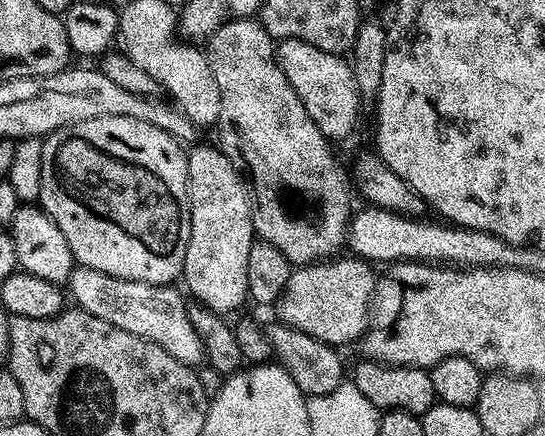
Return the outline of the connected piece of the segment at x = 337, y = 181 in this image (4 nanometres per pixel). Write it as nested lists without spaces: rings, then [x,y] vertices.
[[[247,19],[229,21],[220,27],[204,45],[204,54],[220,91],[220,113],[216,124],[217,144],[222,154],[239,171],[244,171],[250,190],[254,232],[261,240],[272,243],[276,251],[288,258],[291,266],[313,265],[343,252],[352,220],[350,193],[352,181],[348,169],[338,162],[331,142],[312,123],[304,103],[292,91],[292,83],[284,75],[276,56],[275,38],[264,31],[261,21]]]

